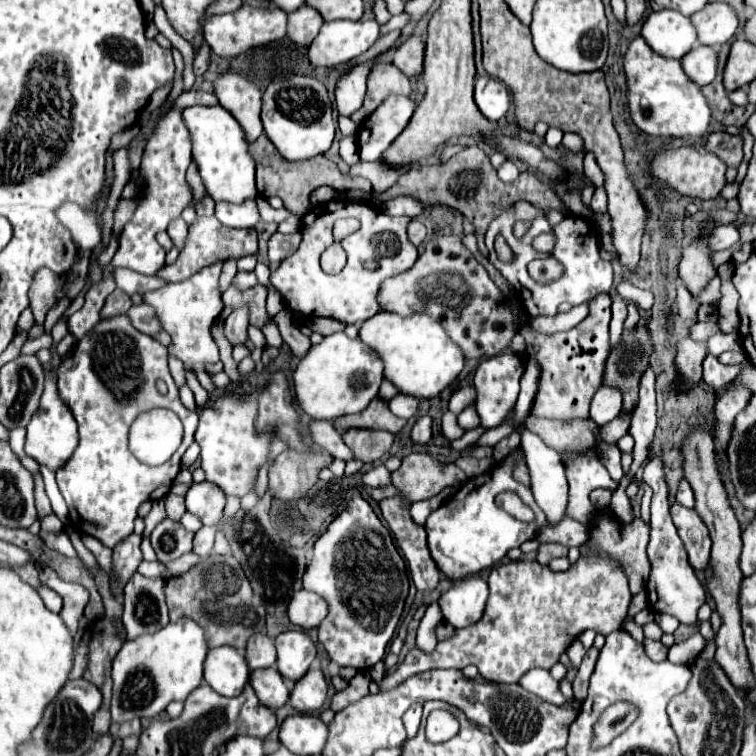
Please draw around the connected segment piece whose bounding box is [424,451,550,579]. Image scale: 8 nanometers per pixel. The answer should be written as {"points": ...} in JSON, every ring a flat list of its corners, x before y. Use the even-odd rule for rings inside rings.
{"points":[[512,453,506,457,498,467,468,479,456,493,450,497,444,505,440,505,436,511,430,513,424,529,428,533,428,547,432,553,432,559,436,561,438,569,450,577,450,579,460,579,466,575,474,575,486,567,496,565,506,557,506,553,514,547,520,547,524,541,534,539,536,531,542,527,550,527,550,521,546,519,544,511,538,509,536,501,532,499,532,491,528,485,518,483,514,479,514,467,518,461,524,459,524,453],[500,491,516,491,520,499,532,507,536,513,536,521,530,525,522,525,518,519,514,519,510,513,502,511,496,503,494,497]]}

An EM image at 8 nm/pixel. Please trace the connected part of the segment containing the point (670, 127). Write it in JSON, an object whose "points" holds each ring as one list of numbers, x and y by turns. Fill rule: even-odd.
{"points":[[632,41,626,57,624,71,628,77,628,101,632,121,646,133,658,137,700,139,708,133,712,111,700,87,682,71,682,63,660,57,646,41]]}

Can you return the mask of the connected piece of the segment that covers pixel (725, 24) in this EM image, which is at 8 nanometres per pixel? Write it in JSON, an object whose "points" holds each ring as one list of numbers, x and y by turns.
{"points":[[718,1,708,3,702,11,694,13,690,19,698,31,698,41,710,47,720,47,728,39,732,39,740,23,736,9,730,7,728,3]]}

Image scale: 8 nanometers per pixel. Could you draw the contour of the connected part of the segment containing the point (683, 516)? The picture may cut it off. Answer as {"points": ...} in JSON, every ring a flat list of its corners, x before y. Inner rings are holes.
{"points":[[674,503,670,507,674,525,678,529,680,539,684,541,684,547,688,551,688,561,696,571,704,571,708,567,710,559,710,535,708,527,696,513,696,509,688,509,680,503]]}

